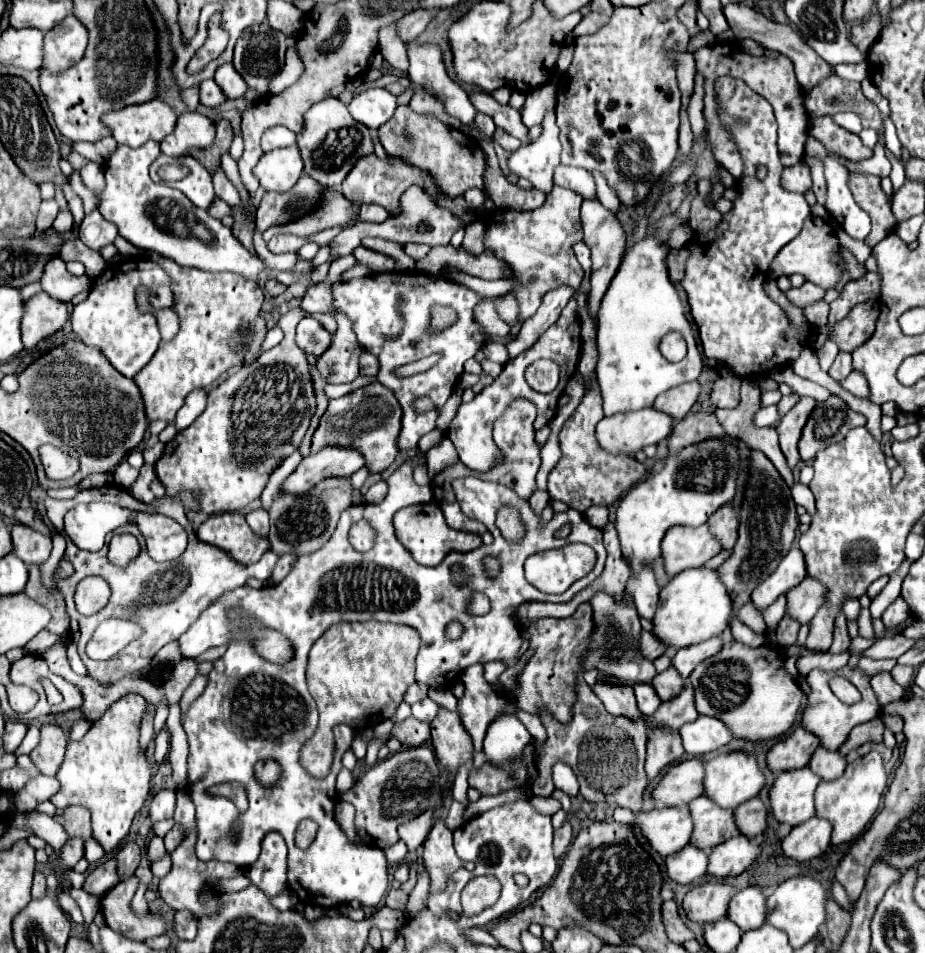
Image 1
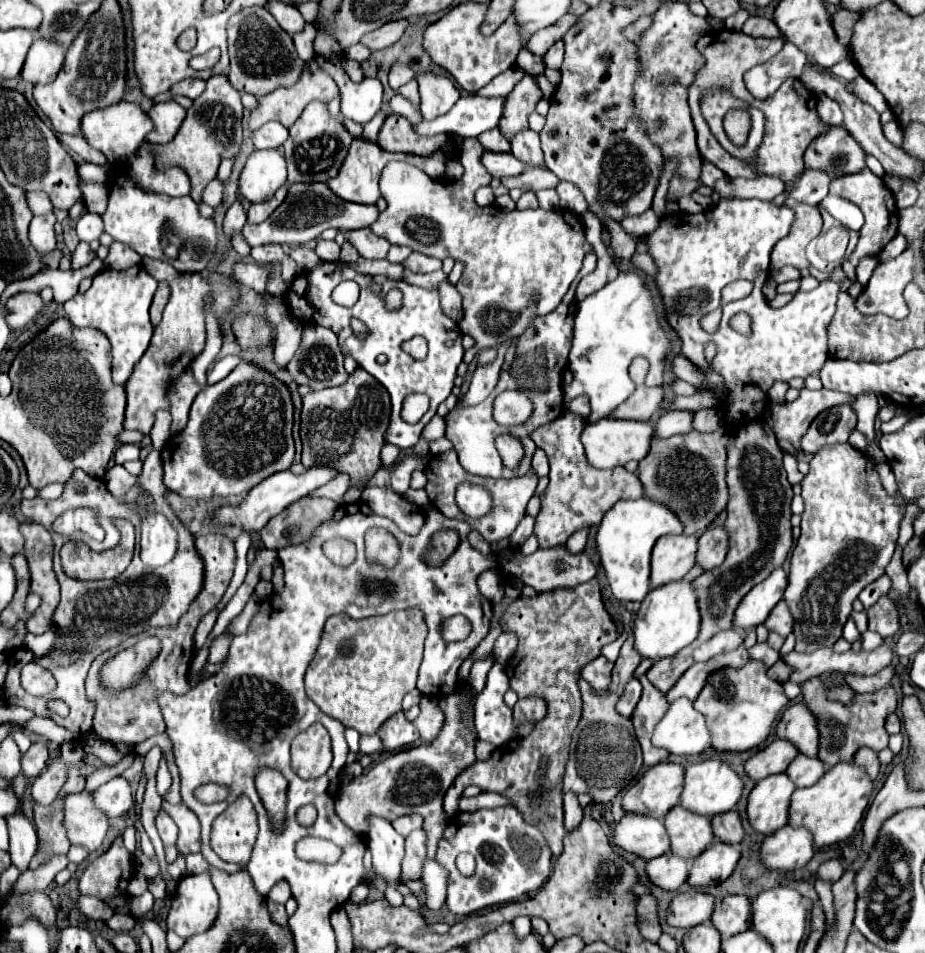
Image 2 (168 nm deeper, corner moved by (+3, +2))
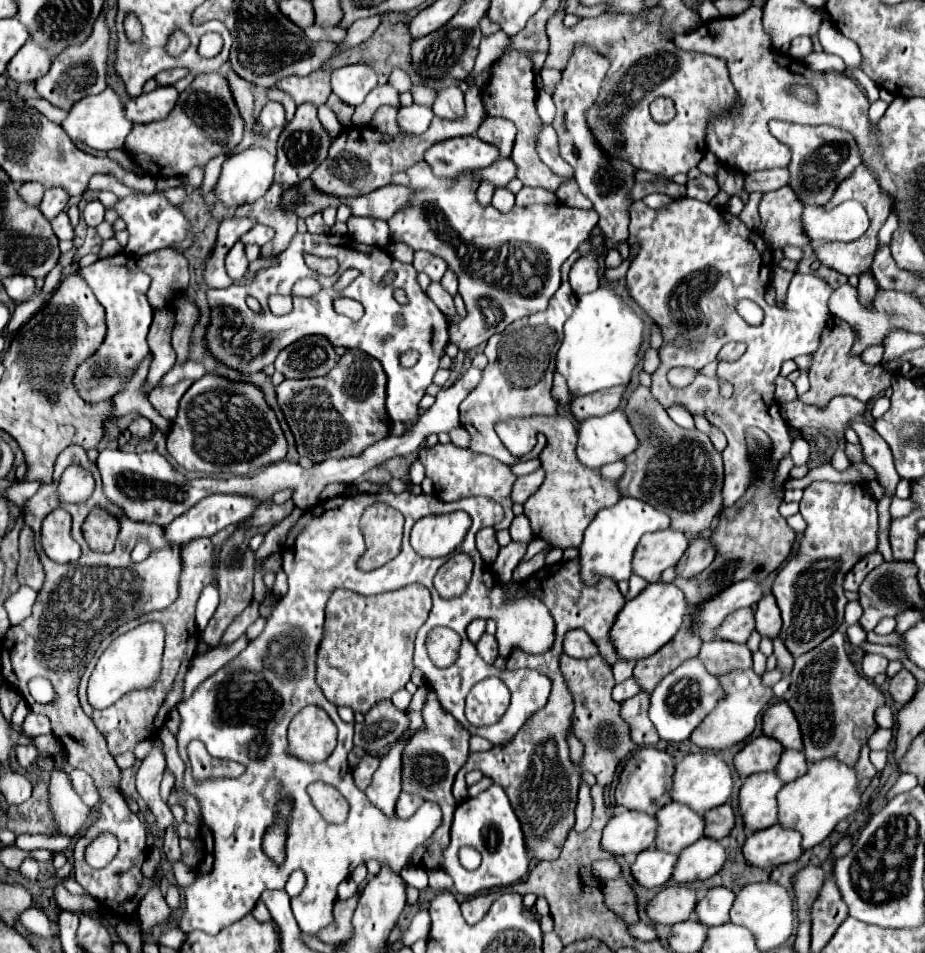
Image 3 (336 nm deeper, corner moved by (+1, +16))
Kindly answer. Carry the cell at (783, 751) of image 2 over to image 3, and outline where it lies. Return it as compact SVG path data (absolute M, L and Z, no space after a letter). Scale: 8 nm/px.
M759 736L735 756L735 768L739 770L741 778L747 778L755 772L767 772L777 766L781 754L783 746L775 738Z

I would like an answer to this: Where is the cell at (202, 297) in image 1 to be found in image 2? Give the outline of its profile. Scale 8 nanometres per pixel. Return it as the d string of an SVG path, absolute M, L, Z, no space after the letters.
M143 260L145 270L155 280L167 280L171 284L171 298L163 310L161 324L153 330L151 344L143 358L137 362L125 392L127 392L127 408L125 408L125 430L139 430L141 434L149 434L153 426L153 412L161 406L169 406L167 390L173 384L173 380L189 366L189 362L203 350L205 346L205 316L203 316L203 296L207 292L213 294L215 304L213 312L217 318L221 318L237 298L237 290L225 284L209 284L201 274L181 274L173 270L167 262L161 260Z

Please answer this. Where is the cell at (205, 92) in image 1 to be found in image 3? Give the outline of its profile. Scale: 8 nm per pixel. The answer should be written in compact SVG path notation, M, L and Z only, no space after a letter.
M175 68L175 70L165 70L165 72L159 72L159 76L155 76L155 80L159 82L159 86L171 86L175 84L177 80L185 78L189 72L185 68Z

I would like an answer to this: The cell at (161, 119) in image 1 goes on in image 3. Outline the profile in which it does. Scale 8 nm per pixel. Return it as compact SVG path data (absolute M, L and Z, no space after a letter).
M105 88L97 96L85 96L83 100L75 102L73 108L69 110L69 116L65 118L65 122L61 126L73 142L83 142L89 148L109 152L115 148L123 148L125 138L133 128L133 122L127 120L125 104L121 102L119 94L113 88Z

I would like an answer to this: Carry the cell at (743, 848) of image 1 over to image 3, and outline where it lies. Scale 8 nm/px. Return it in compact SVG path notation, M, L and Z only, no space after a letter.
M707 836L699 838L695 844L691 844L679 854L673 880L679 884L707 880L721 870L721 866L725 864L725 858L727 858L727 852L723 842L711 840Z

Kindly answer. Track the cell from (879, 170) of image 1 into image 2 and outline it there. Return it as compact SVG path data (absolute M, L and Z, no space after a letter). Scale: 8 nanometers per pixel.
M805 170L799 180L795 182L795 186L791 190L787 190L789 198L795 198L797 202L803 204L811 204L817 206L819 200L823 200L829 192L829 176L823 174L821 170Z

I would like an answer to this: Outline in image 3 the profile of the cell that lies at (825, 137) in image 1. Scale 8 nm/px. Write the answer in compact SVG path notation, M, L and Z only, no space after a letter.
M771 122L769 124L775 138L779 138L783 144L791 148L791 188L803 200L803 204L827 204L833 196L837 184L845 180L857 166L863 164L861 152L857 146L855 136L851 136L847 130L831 128L831 126L799 126L799 124L787 124L787 122Z

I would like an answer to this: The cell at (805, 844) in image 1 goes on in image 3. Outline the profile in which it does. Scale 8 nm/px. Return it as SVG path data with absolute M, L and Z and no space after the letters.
M781 824L749 834L743 844L745 860L759 868L795 862L801 854L803 848L799 832L783 828Z

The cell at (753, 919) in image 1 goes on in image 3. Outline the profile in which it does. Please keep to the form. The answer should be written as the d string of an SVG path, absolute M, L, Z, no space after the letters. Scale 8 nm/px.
M719 886L707 890L707 894L697 904L697 918L707 926L717 926L729 922L729 910L735 902L735 892L731 888Z

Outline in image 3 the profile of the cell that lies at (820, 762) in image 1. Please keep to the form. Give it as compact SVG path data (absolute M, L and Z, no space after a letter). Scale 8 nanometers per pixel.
M785 750L777 764L779 778L785 782L791 782L791 780L803 776L807 770L809 770L809 762L805 760L803 752L797 752L797 750Z

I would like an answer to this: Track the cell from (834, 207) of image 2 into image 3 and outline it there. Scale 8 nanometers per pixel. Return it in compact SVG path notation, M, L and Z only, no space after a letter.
M847 200L835 208L825 208L819 204L809 204L803 210L805 234L825 240L857 240L867 228L867 212L857 200Z

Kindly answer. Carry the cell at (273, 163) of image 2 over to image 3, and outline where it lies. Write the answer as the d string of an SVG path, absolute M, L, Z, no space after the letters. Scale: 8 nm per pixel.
M253 146L253 148L247 148L243 152L239 152L239 154L229 156L225 160L225 164L221 168L221 176L219 176L217 184L215 184L215 194L227 206L241 206L241 204L247 204L247 202L255 202L273 184L275 162L277 162L275 154L271 154L263 146Z

